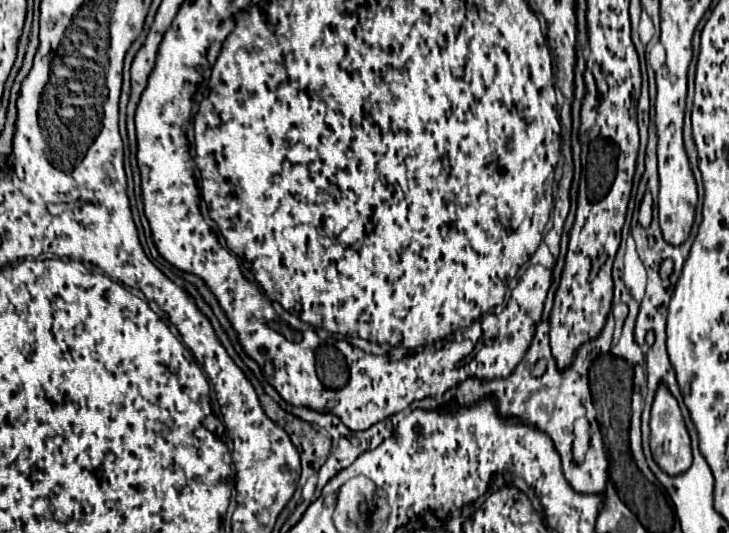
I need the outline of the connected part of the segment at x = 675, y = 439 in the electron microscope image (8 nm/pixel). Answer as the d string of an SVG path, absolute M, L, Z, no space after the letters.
M660 386L652 404L652 418L650 418L650 448L652 448L652 456L656 460L656 464L670 476L682 474L684 470L688 470L688 466L692 464L692 452L690 452L690 434L686 430L680 406L676 402L676 398L668 392L666 386Z

